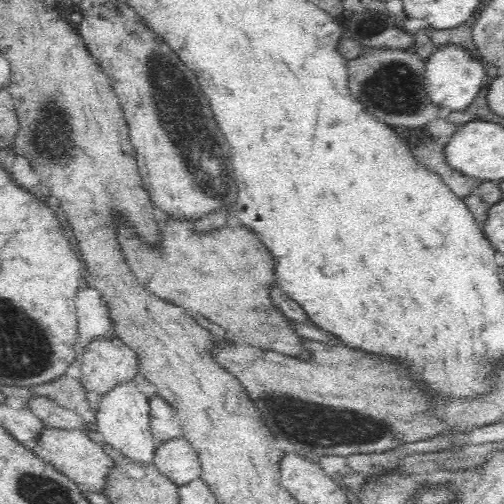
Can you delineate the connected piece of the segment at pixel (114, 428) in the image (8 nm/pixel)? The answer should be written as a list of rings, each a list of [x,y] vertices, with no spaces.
[[[135,378],[110,388],[107,394],[101,395],[100,398],[102,398],[98,404],[100,408],[94,412],[96,421],[93,428],[104,437],[105,443],[112,445],[114,449],[132,461],[153,464],[157,448],[151,432],[150,400],[148,396],[140,392]]]

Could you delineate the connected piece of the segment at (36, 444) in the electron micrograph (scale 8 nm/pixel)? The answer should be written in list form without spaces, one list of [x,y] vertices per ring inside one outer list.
[[[45,427],[38,439],[26,442],[23,446],[83,488],[91,488],[98,492],[103,492],[104,486],[106,486],[106,472],[116,463],[104,452],[103,446],[96,444],[87,434],[76,429]]]

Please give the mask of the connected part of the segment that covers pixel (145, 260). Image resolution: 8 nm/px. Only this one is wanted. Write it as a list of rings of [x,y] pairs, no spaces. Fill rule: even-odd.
[[[170,220],[164,230],[162,250],[146,250],[142,242],[128,240],[138,238],[134,230],[122,230],[118,238],[122,238],[122,250],[134,276],[152,294],[166,300],[170,298],[188,310],[196,310],[210,322],[232,332],[230,337],[234,340],[258,349],[278,351],[288,357],[313,360],[313,351],[305,346],[306,338],[297,333],[296,322],[287,318],[273,303],[277,265],[273,253],[240,222],[236,224],[232,220],[224,228],[200,236],[192,232],[190,222]],[[202,272],[210,274],[210,278],[200,278]]]

